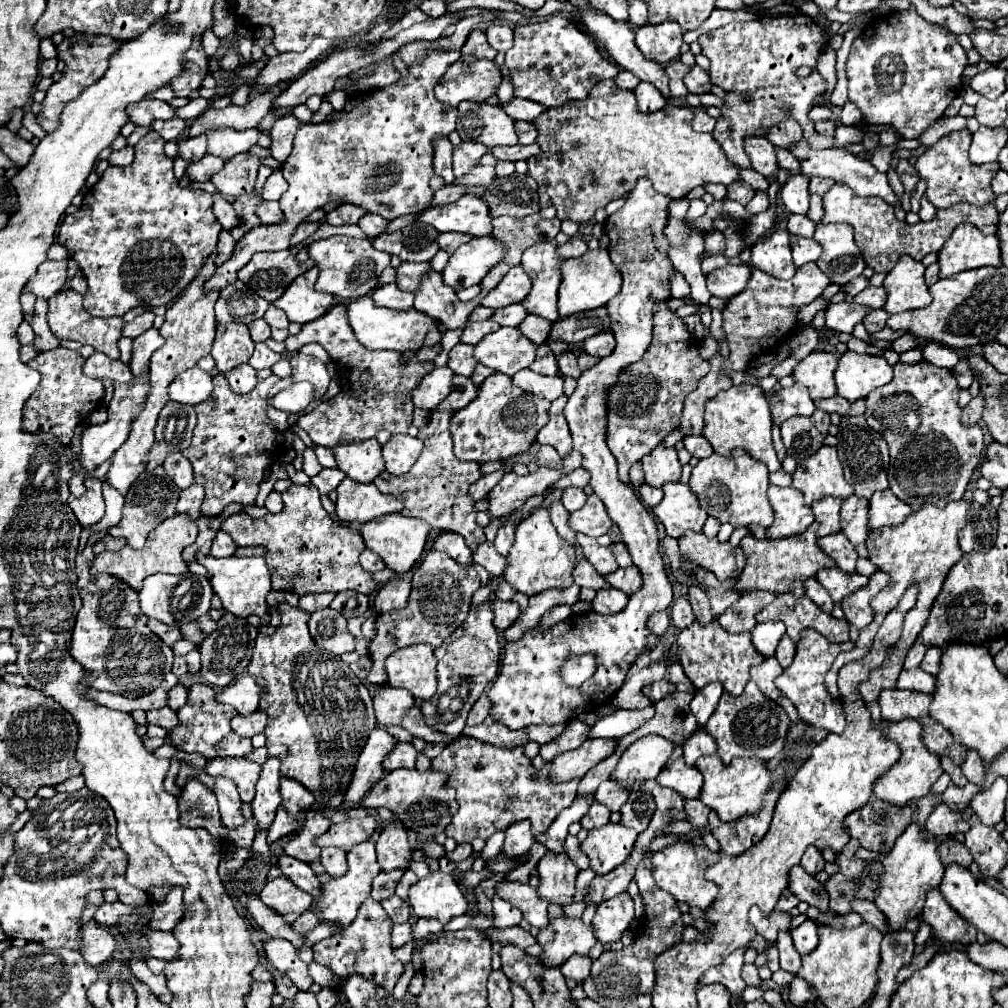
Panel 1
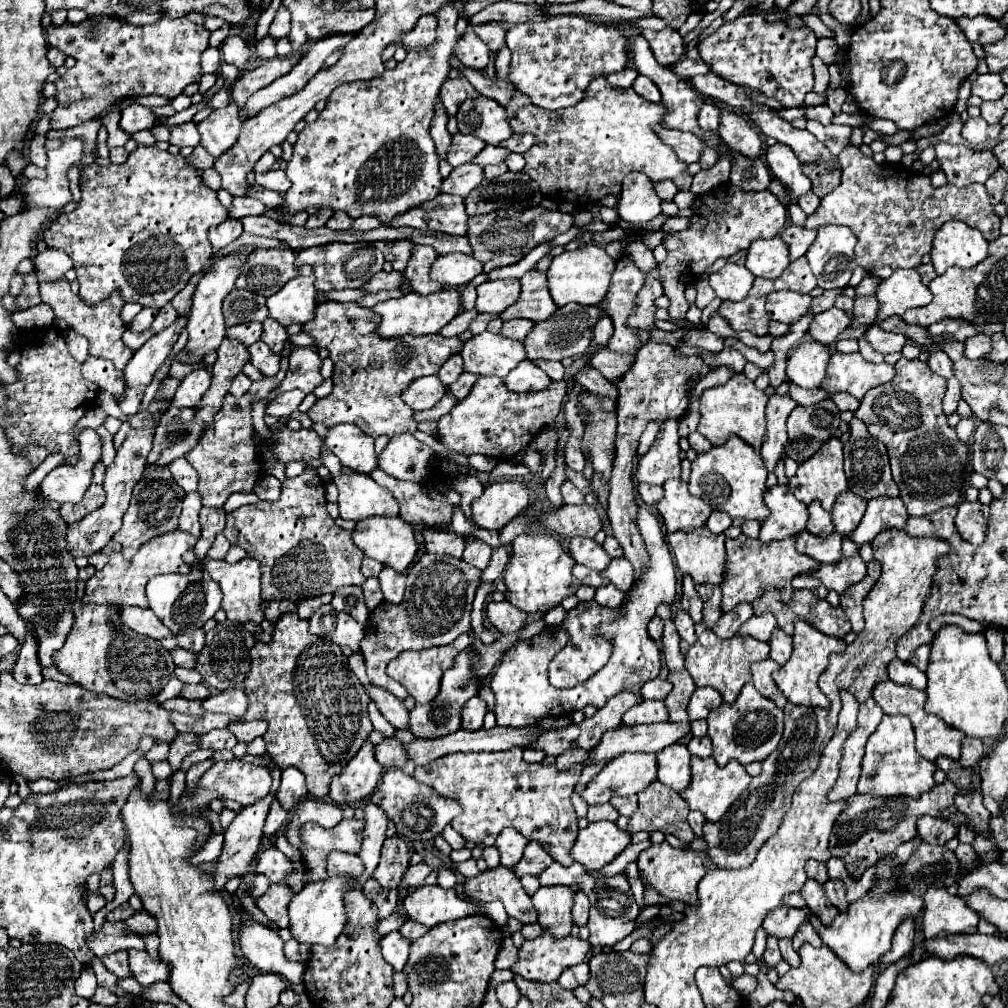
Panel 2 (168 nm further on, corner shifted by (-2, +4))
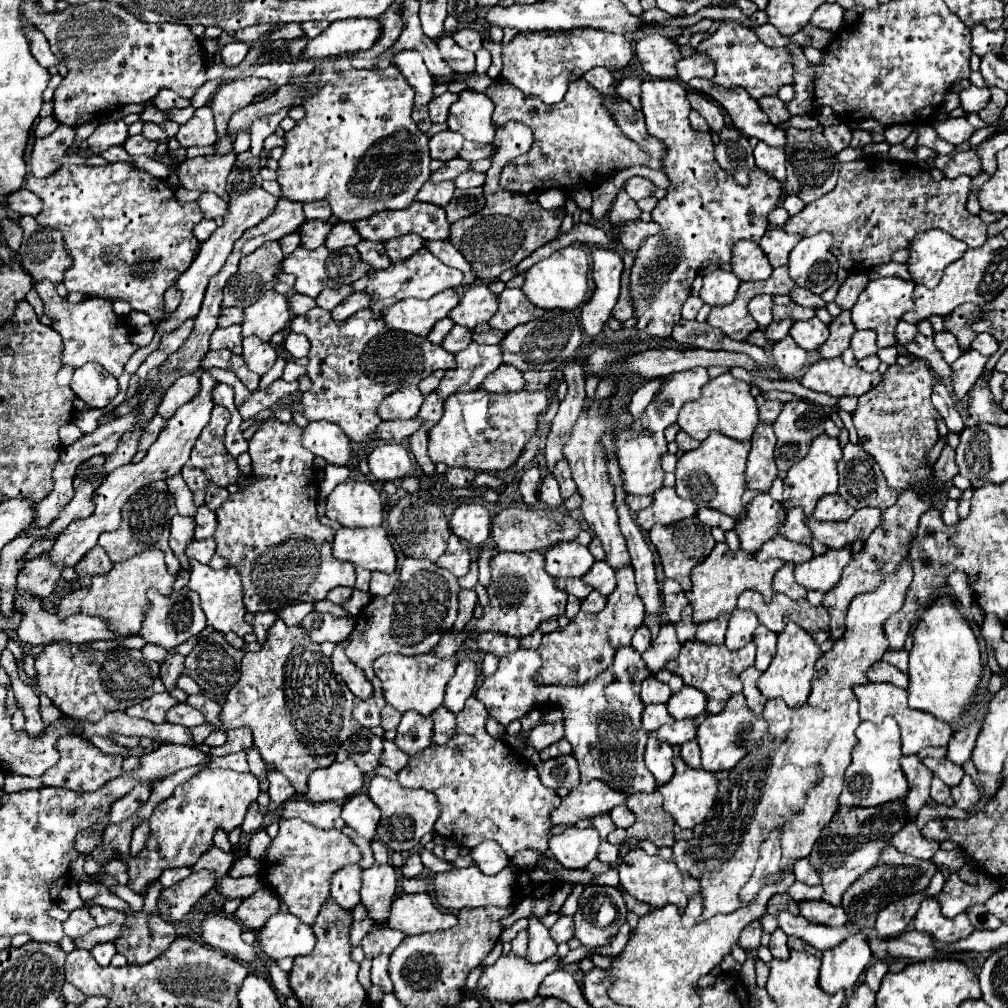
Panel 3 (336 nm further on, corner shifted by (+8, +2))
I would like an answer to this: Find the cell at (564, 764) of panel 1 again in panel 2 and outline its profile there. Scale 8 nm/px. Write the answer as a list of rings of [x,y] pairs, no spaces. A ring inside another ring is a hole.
[[[658,722],[634,728],[620,726],[604,734],[598,748],[590,750],[588,762],[612,760],[624,752],[658,752],[690,736],[690,722]]]

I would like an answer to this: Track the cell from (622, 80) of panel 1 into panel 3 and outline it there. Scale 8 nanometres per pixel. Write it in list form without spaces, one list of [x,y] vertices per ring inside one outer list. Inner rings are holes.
[[[592,68],[584,74],[584,78],[606,96],[612,96],[612,92],[616,92],[616,86],[614,86],[616,76],[606,68]]]

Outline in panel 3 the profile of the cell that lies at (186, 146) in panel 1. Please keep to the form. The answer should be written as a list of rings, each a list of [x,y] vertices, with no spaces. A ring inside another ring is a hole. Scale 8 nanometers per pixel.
[[[144,124],[144,130],[142,134],[148,138],[148,140],[156,140],[156,142],[162,142],[162,144],[168,144],[168,136],[166,132],[158,126],[158,124]]]

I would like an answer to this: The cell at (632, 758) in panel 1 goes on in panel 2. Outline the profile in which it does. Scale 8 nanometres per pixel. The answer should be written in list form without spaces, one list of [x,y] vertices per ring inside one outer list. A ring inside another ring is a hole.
[[[634,752],[610,760],[602,772],[588,782],[582,798],[588,806],[610,802],[614,796],[632,796],[656,780],[656,754]]]

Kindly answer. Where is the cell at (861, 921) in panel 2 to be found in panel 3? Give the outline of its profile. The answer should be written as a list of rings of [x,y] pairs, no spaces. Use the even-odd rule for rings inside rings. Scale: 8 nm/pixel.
[[[856,932],[842,940],[840,946],[822,952],[820,986],[824,992],[838,992],[842,988],[852,988],[860,974],[868,968],[872,960],[870,940],[864,932]]]

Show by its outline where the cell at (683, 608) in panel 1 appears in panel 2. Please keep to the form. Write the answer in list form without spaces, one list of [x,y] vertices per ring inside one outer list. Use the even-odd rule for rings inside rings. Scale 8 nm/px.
[[[680,608],[678,610],[678,614],[676,614],[676,618],[674,618],[674,624],[676,624],[676,630],[678,630],[678,634],[680,634],[680,638],[682,640],[686,640],[690,646],[696,642],[696,634],[694,634],[694,622],[692,622],[692,618]]]

